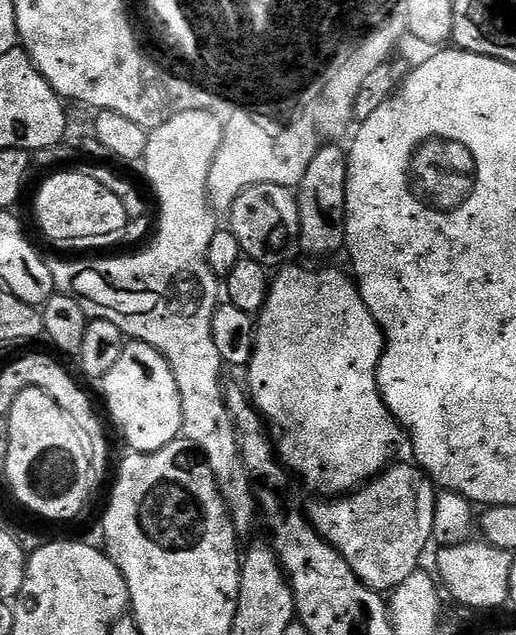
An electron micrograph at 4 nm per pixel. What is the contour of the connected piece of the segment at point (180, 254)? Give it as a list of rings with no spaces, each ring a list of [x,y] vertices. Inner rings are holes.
[[[179,110],[170,113],[165,121],[159,124],[159,128],[149,131],[143,167],[145,166],[145,174],[149,177],[149,182],[153,185],[153,190],[157,193],[158,200],[161,201],[161,227],[157,230],[157,239],[154,240],[153,246],[147,247],[142,254],[129,254],[126,258],[97,258],[94,262],[64,262],[61,258],[50,257],[48,263],[56,293],[66,294],[76,300],[79,308],[83,308],[86,318],[111,320],[111,324],[115,324],[115,328],[119,328],[124,332],[126,339],[142,342],[143,344],[151,344],[151,348],[155,348],[167,360],[167,364],[173,369],[175,384],[179,388],[179,396],[181,397],[181,407],[183,408],[183,424],[181,425],[181,429],[184,437],[188,438],[200,450],[201,457],[209,463],[215,480],[219,484],[219,492],[229,509],[233,527],[237,529],[238,535],[245,536],[245,534],[251,533],[253,525],[259,522],[259,507],[254,494],[254,484],[248,476],[247,468],[244,467],[243,456],[240,455],[239,445],[236,444],[235,428],[231,422],[231,417],[228,415],[227,404],[225,403],[223,375],[221,376],[223,363],[218,350],[215,348],[215,340],[211,336],[211,320],[213,319],[213,313],[217,311],[219,305],[219,299],[217,299],[217,290],[219,294],[219,279],[215,277],[207,264],[207,248],[211,244],[211,236],[215,236],[215,232],[219,228],[219,222],[213,219],[215,211],[209,204],[207,176],[211,172],[211,164],[215,160],[215,152],[219,152],[219,144],[223,140],[224,131],[225,123],[218,115],[211,112],[203,112],[202,110]]]

